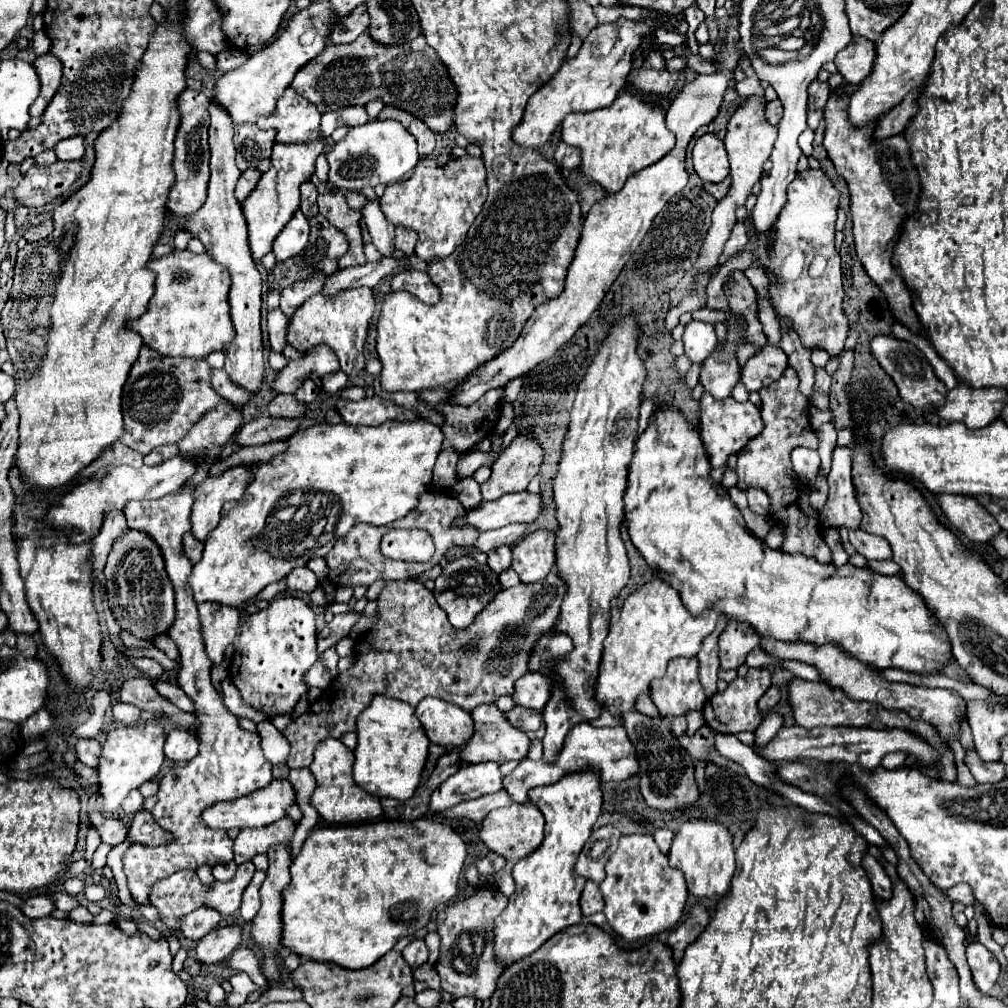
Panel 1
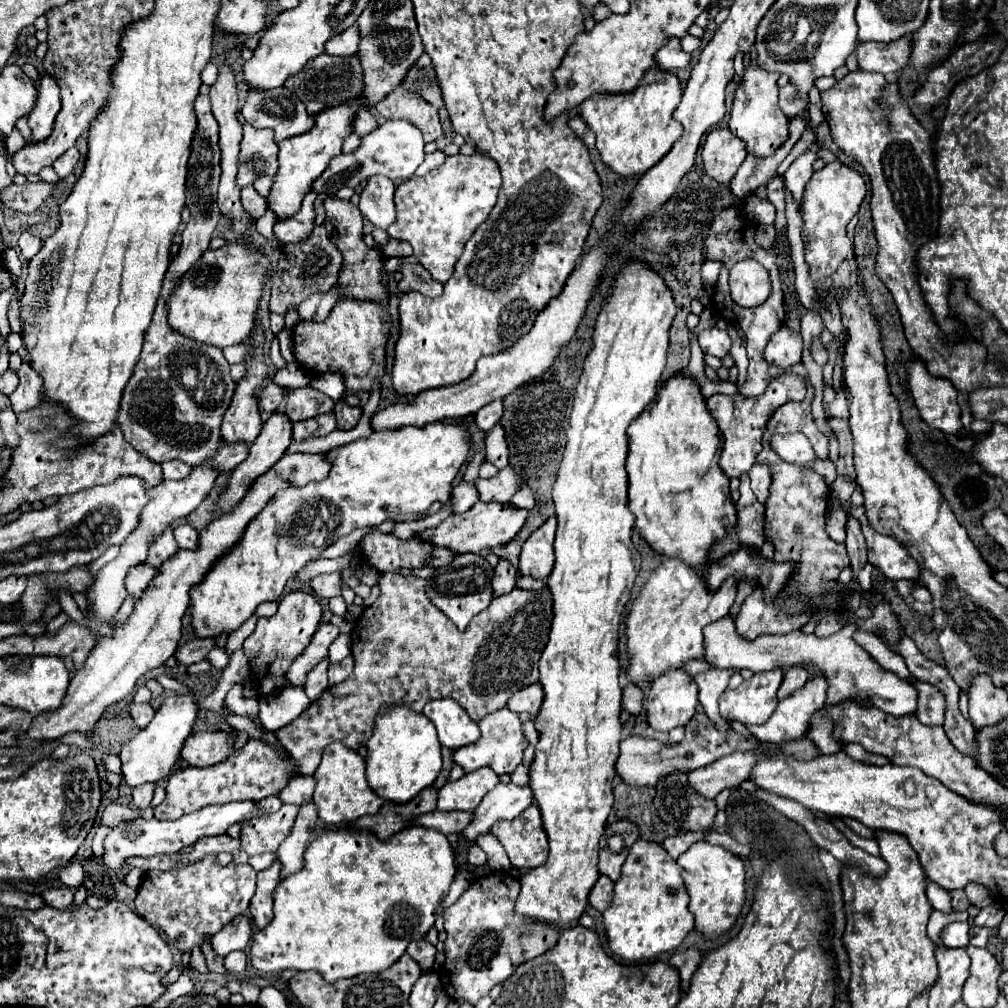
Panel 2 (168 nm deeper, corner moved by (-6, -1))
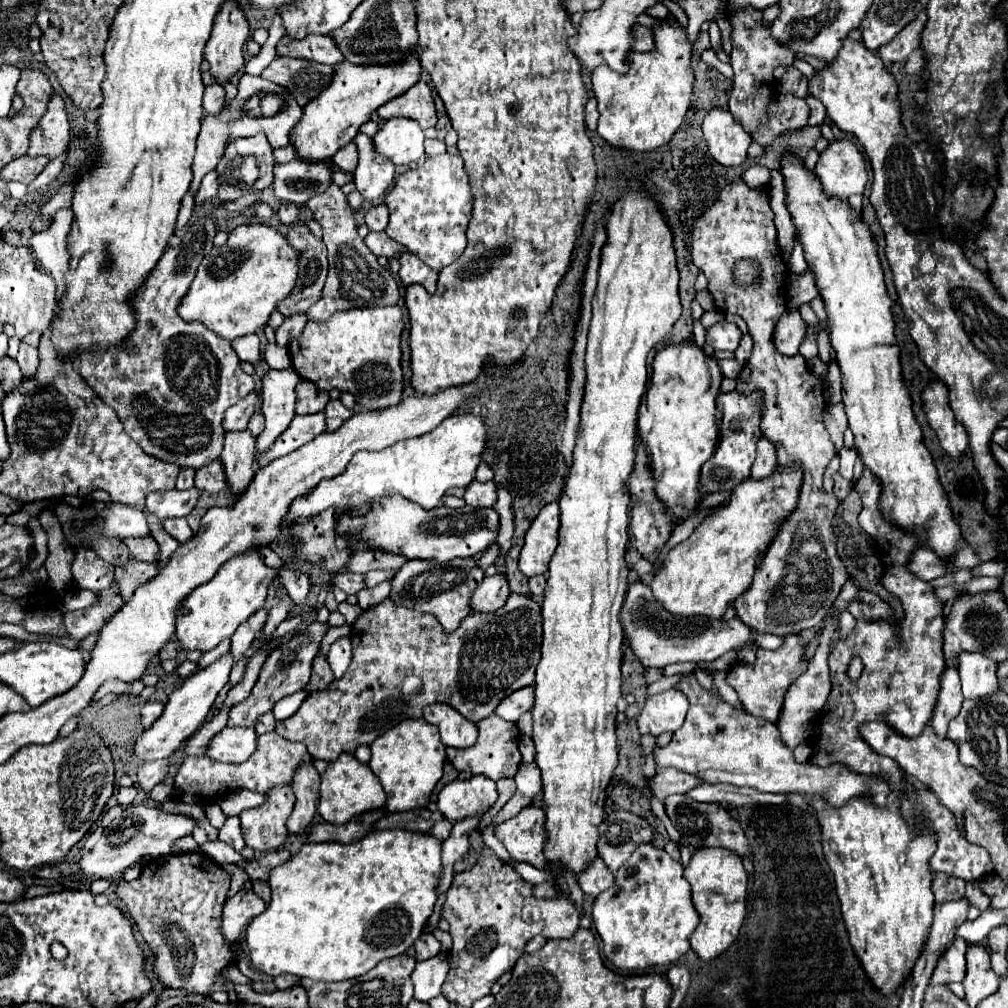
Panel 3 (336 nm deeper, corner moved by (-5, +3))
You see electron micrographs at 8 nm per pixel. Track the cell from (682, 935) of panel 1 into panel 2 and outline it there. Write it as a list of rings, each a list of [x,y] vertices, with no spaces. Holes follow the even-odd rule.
[[[688,948],[686,952],[674,952],[672,958],[670,958],[670,964],[678,968],[680,972],[680,980],[682,980],[682,990],[686,992],[688,984],[690,984],[690,978],[694,974],[694,970],[698,968],[702,960],[702,954],[698,948]]]

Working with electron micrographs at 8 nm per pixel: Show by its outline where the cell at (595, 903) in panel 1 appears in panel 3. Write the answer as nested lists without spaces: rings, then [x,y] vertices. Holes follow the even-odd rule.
[[[597,856],[591,864],[587,864],[587,868],[583,872],[577,874],[577,882],[579,882],[581,890],[585,894],[591,894],[591,896],[599,896],[599,892],[611,888],[613,880],[615,880],[615,876],[605,866],[605,862],[601,860],[601,856]]]

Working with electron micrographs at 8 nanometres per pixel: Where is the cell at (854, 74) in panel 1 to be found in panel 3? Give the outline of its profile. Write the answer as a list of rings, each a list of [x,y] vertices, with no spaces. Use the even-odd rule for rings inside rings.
[[[919,12],[915,20],[911,20],[889,44],[879,48],[877,56],[889,62],[903,62],[911,52],[915,52],[921,46],[921,32],[925,28],[927,14]]]

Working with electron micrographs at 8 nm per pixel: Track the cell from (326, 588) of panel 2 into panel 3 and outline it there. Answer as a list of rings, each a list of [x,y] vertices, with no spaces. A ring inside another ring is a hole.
[[[361,574],[351,576],[333,576],[333,582],[337,588],[341,588],[345,594],[359,594],[365,588],[365,578]]]

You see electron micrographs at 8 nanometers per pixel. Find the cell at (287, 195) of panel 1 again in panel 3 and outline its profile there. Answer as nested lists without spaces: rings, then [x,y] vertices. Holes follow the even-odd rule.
[[[409,52],[401,60],[387,64],[357,66],[347,60],[337,64],[331,84],[315,100],[311,100],[311,104],[303,108],[303,118],[291,130],[291,142],[295,144],[299,160],[315,162],[333,158],[339,148],[347,146],[355,138],[359,126],[365,124],[379,106],[407,92],[413,84],[419,82],[419,78],[421,64],[417,52]]]

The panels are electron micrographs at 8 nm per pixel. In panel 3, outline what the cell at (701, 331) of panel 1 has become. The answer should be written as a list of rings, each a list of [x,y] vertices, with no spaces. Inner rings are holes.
[[[717,322],[707,330],[707,344],[713,350],[737,350],[739,340],[741,340],[741,330],[733,322]]]

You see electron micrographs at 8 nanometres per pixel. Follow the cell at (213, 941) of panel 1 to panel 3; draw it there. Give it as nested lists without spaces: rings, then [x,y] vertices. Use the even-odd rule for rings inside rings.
[[[239,890],[231,900],[223,906],[223,922],[221,932],[227,942],[237,942],[241,930],[249,920],[259,916],[267,904],[253,890]]]

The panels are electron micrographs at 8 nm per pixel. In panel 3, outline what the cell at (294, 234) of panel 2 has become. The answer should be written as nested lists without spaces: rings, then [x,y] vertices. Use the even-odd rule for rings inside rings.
[[[283,202],[279,206],[279,210],[277,210],[277,216],[279,216],[279,220],[283,224],[293,224],[295,218],[297,218],[297,214],[299,214],[299,208],[295,204],[291,204],[291,202]]]

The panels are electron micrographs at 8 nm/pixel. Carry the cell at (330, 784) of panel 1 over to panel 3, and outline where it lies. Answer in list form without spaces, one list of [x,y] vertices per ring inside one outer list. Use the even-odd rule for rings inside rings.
[[[339,756],[339,760],[335,760],[335,764],[329,764],[321,776],[321,798],[317,810],[323,820],[345,824],[357,814],[385,808],[385,800],[387,796],[383,792],[383,786],[367,764],[359,764],[355,756]]]

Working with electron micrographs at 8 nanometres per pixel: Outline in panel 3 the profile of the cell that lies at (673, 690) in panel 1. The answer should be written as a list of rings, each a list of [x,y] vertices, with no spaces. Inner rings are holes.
[[[671,688],[663,694],[651,696],[637,718],[641,734],[659,736],[663,732],[675,732],[681,728],[687,714],[687,698]]]

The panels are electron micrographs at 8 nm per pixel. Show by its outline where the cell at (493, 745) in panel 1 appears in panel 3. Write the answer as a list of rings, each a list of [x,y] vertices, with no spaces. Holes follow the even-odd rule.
[[[487,716],[485,720],[477,722],[479,738],[471,748],[447,748],[447,760],[459,770],[469,770],[473,774],[483,774],[491,780],[499,778],[513,778],[519,770],[521,756],[519,756],[519,730],[513,722],[499,720],[499,716]]]

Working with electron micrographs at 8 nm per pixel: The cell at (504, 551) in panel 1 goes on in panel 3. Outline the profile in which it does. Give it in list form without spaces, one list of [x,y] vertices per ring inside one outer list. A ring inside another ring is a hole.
[[[495,574],[491,578],[483,578],[471,596],[473,612],[495,612],[505,604],[509,596],[509,582],[505,576]]]

